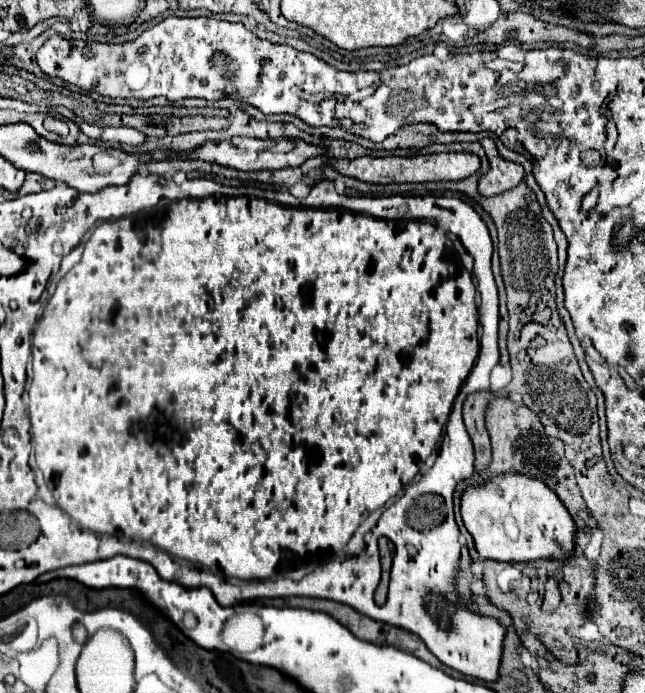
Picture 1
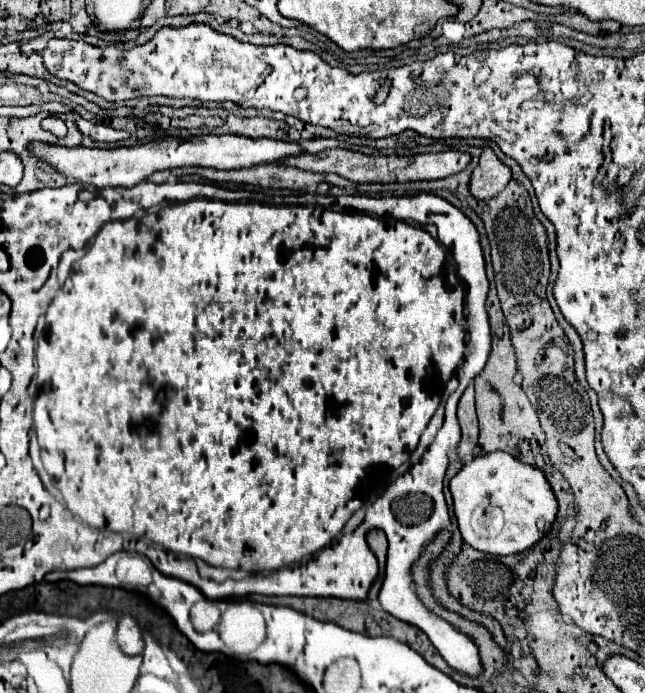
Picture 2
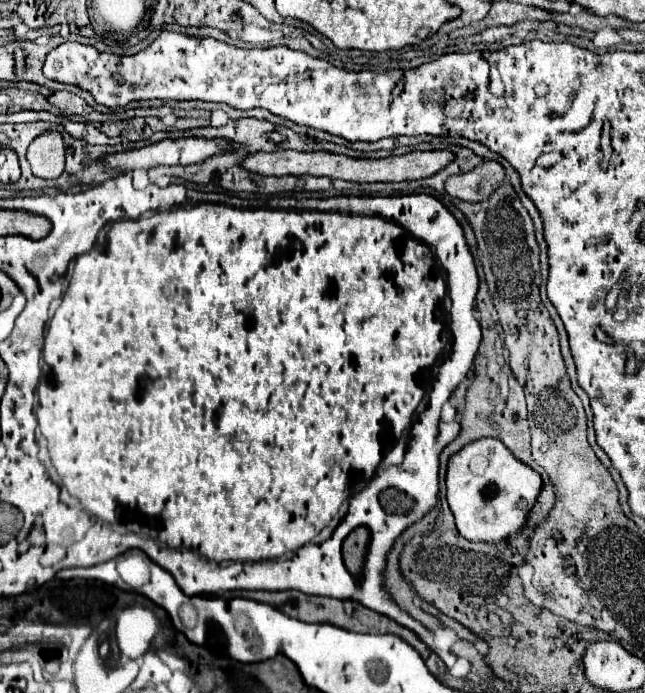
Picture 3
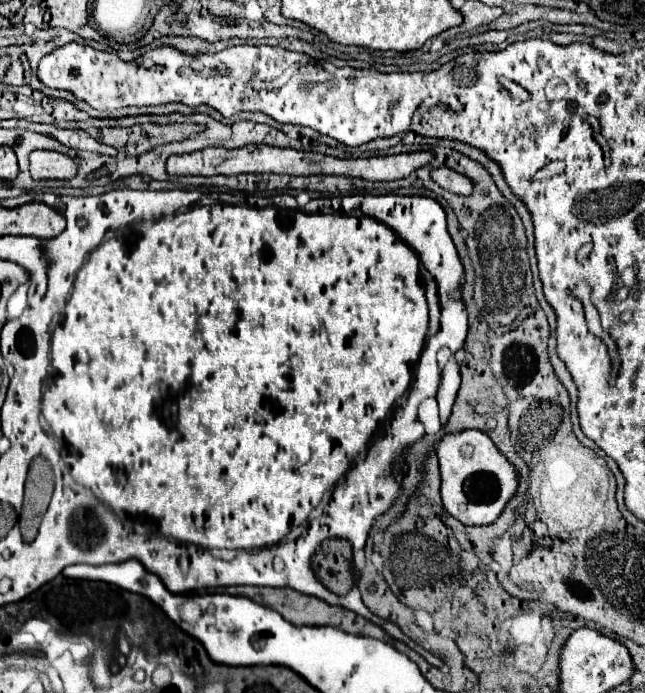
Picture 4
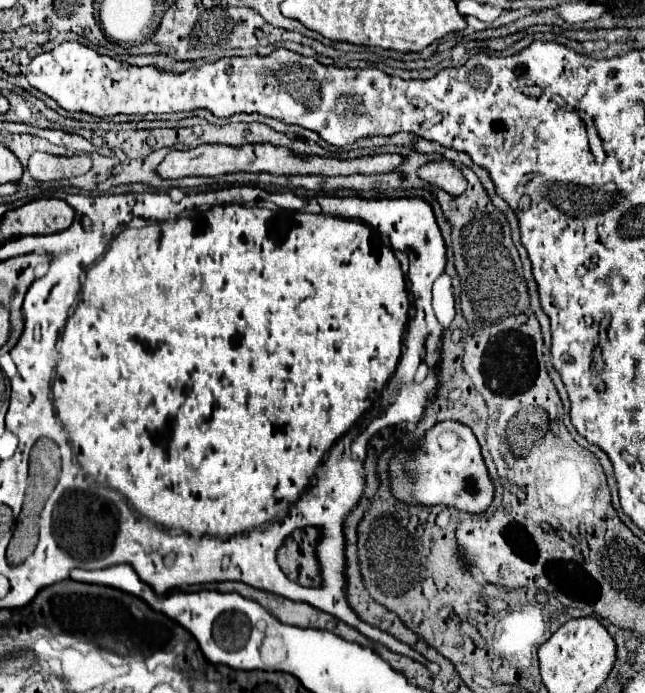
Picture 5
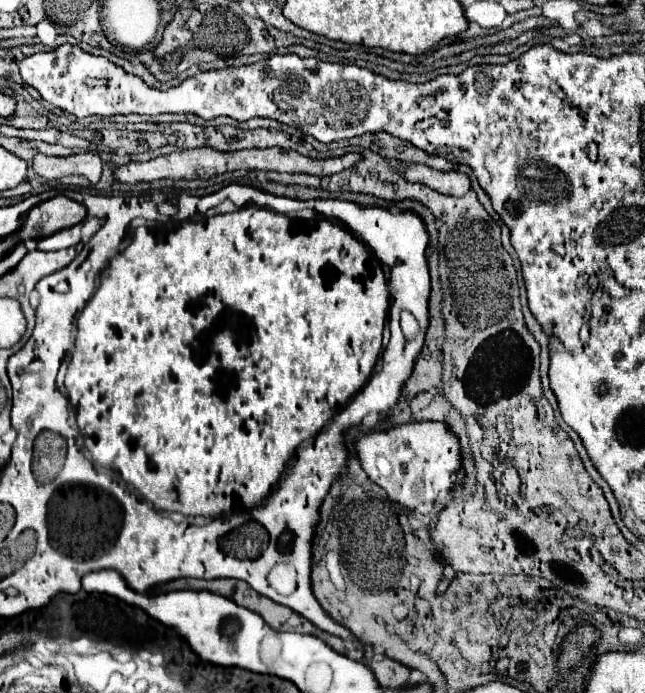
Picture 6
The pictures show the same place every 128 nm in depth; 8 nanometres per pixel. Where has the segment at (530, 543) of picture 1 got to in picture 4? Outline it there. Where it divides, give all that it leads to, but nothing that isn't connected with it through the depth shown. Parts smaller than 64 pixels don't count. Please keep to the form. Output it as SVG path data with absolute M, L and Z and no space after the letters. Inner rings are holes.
M462 430L444 434L436 444L440 464L440 496L444 508L468 526L492 524L518 486L518 476L512 464L498 452L498 448L480 430Z

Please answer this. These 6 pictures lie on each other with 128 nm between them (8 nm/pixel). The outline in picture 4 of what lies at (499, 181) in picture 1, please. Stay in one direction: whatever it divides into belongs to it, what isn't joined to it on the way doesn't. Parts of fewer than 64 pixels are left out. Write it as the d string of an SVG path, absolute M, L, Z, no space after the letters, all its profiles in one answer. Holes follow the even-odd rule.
M446 166L432 168L432 180L452 194L462 194L462 196L472 194L472 182L452 168L446 168Z

